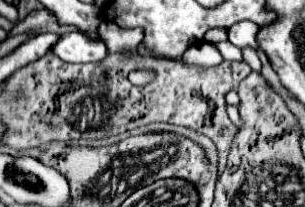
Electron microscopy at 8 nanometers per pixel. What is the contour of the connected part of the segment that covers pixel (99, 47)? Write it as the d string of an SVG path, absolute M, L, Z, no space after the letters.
M64 33L52 47L52 53L68 63L90 63L106 57L106 45L102 41L90 41L82 33Z

